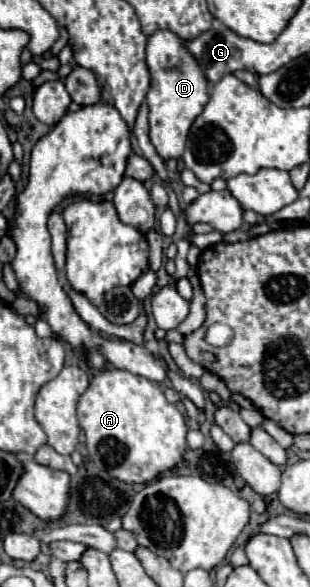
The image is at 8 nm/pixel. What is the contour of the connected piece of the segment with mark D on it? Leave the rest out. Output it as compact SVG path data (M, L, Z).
M154 31L148 37L146 61L152 75L150 91L146 95L150 107L150 141L164 161L176 159L184 153L190 125L208 103L208 81L196 59L188 55L182 39L172 31Z

